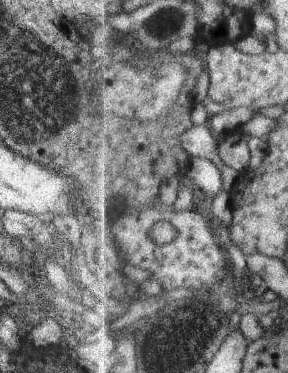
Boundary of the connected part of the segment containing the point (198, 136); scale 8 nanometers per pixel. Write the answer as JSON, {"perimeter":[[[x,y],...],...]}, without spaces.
{"perimeter":[[[193,125],[189,131],[178,135],[178,138],[190,159],[203,157],[203,159],[215,161],[221,169],[222,175],[231,180],[238,176],[239,172],[223,163],[223,160],[219,157],[219,144],[215,136],[216,134],[211,128],[209,129],[204,125]]]}

